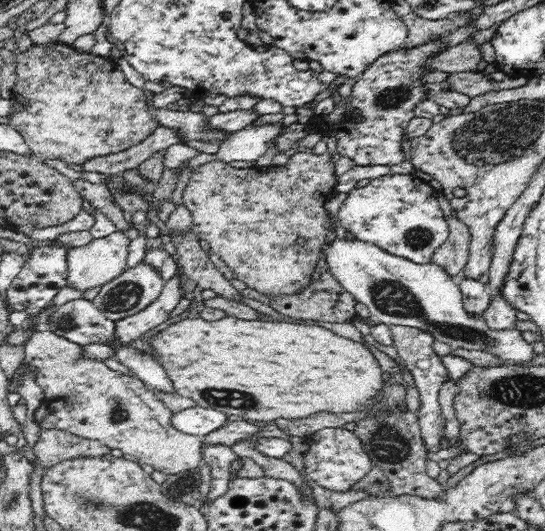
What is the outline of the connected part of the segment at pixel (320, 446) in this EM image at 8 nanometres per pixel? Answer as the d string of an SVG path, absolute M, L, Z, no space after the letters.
M334 427L322 428L311 435L310 445L304 451L303 461L307 479L315 480L320 486L338 492L349 490L374 466L364 450L362 441L353 431Z

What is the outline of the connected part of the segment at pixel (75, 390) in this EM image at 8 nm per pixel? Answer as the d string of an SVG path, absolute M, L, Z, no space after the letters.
M47 329L35 332L23 345L25 363L38 368L35 381L42 388L45 399L43 405L51 412L40 422L42 429L58 429L82 437L85 440L100 441L110 449L118 448L124 455L132 456L137 462L149 464L165 475L178 474L186 470L199 469L203 466L203 441L198 436L180 432L171 424L174 413L166 409L166 405L158 399L156 392L142 382L138 377L122 375L106 366L104 361L84 358L84 346L70 343Z

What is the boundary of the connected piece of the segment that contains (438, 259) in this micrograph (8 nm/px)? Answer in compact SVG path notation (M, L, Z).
M453 212L448 221L446 242L434 250L432 263L440 266L452 278L459 279L469 259L470 229Z

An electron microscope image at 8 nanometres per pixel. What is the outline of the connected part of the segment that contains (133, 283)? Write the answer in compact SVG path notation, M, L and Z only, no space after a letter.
M142 261L102 287L93 304L106 318L116 322L153 304L164 284L158 270Z

